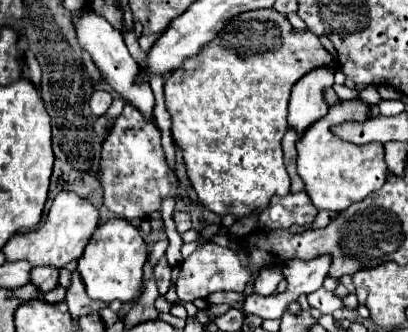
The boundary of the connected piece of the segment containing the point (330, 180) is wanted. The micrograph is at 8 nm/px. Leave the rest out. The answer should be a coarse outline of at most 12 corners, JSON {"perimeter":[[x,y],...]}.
{"perimeter":[[339,100],[301,142],[297,172],[319,210],[343,212],[387,180],[381,142],[331,128],[371,104]]}

